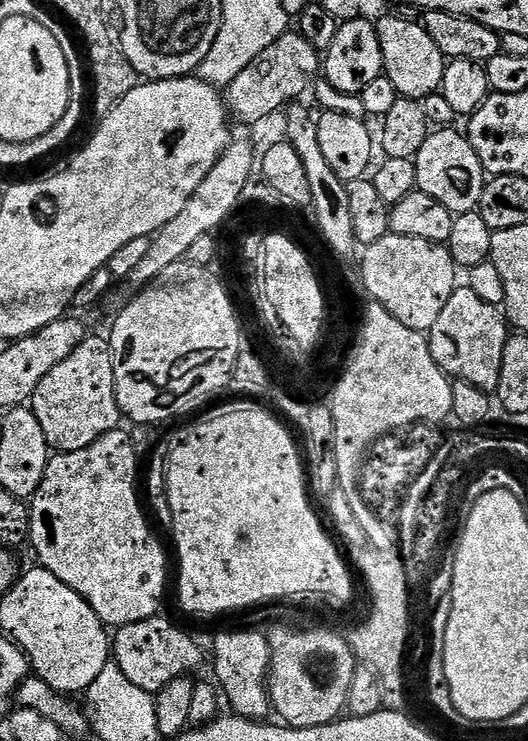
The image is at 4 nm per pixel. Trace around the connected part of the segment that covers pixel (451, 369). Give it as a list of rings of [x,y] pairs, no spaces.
[[[457,286],[427,338],[434,362],[447,376],[465,380],[492,394],[498,386],[498,374],[502,374],[502,350],[506,350],[509,335],[510,325],[497,305],[482,302],[467,286]]]

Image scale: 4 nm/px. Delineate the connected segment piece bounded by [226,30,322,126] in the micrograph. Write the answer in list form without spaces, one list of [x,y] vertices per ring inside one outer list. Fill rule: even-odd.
[[[289,30],[284,33],[274,46],[266,46],[234,82],[230,82],[226,89],[226,107],[233,121],[241,120],[244,126],[251,126],[258,118],[266,114],[283,112],[293,102],[301,99],[303,92],[313,87],[318,73],[322,68],[322,56],[306,38],[300,36],[299,31]]]

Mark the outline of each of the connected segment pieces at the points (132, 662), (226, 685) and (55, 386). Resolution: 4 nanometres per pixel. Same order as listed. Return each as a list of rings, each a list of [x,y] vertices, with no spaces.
[[[157,614],[149,620],[117,628],[110,640],[111,659],[139,689],[153,694],[160,692],[166,682],[192,674],[200,664],[200,648],[195,638],[162,617]]]
[[[220,632],[212,644],[212,664],[216,667],[215,683],[222,693],[223,699],[233,713],[243,716],[245,720],[263,721],[267,712],[273,711],[272,702],[268,699],[268,667],[272,661],[272,651],[268,645],[267,635],[260,632]]]
[[[89,334],[70,358],[58,362],[58,366],[38,382],[30,407],[42,426],[42,434],[46,434],[49,449],[56,452],[82,450],[102,438],[102,434],[117,431],[122,413],[116,397],[112,347],[107,339]]]

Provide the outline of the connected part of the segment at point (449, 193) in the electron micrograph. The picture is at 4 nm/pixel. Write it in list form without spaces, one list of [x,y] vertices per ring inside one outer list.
[[[444,128],[441,132],[429,131],[415,162],[418,170],[416,187],[419,191],[430,194],[430,198],[438,198],[438,202],[442,202],[442,206],[454,214],[479,209],[486,173],[478,154],[474,154],[474,146],[470,146],[463,131],[455,132],[452,128]]]

